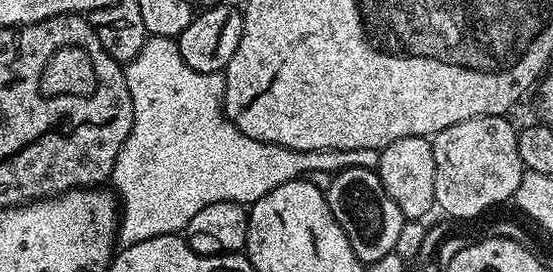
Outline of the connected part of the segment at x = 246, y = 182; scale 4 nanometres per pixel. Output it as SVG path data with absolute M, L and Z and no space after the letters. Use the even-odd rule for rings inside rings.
M155 35L149 36L146 44L140 49L140 53L136 53L136 57L131 63L125 64L124 70L126 80L128 81L128 93L132 93L134 124L132 125L132 133L128 133L128 137L116 157L116 165L114 166L114 174L112 176L112 184L114 183L115 187L113 187L113 190L120 200L120 222L118 224L117 242L122 247L140 245L140 241L148 241L152 237L177 235L185 232L188 221L192 221L192 217L196 217L196 213L200 213L200 209L204 209L204 205L212 205L220 201L249 205L260 201L260 197L272 193L272 189L276 189L288 181L313 176L310 175L313 171L337 173L349 167L363 167L364 169L373 171L377 168L378 162L380 161L380 151L376 149L356 149L355 151L297 151L296 149L281 147L275 143L261 143L252 137L248 137L244 133L240 133L240 129L234 127L234 122L226 117L226 113L222 109L222 98L224 97L224 89L226 88L225 74L221 71L217 71L216 73L200 73L196 69L192 69L186 64L184 57L180 57L180 49L178 48L177 42L173 39L165 39L164 37L156 37Z

